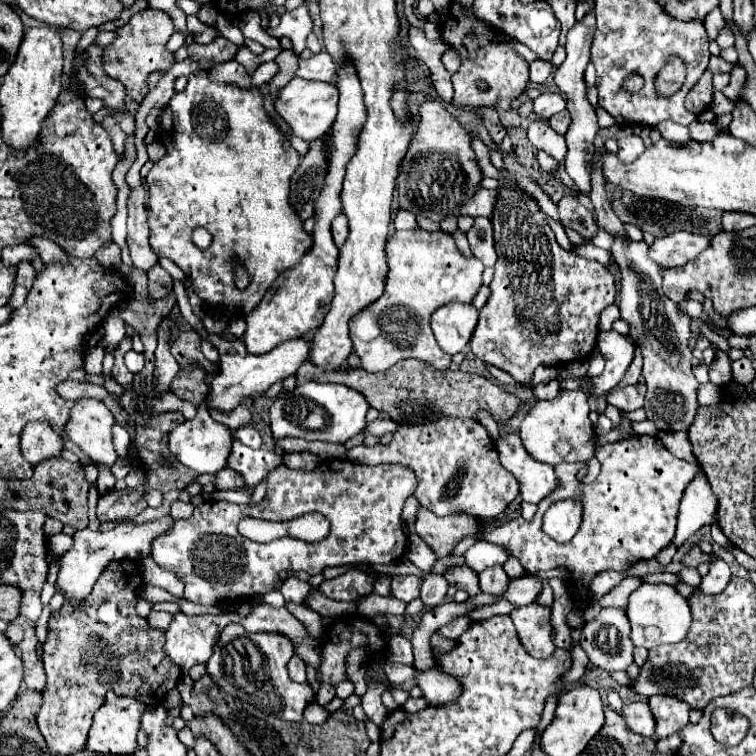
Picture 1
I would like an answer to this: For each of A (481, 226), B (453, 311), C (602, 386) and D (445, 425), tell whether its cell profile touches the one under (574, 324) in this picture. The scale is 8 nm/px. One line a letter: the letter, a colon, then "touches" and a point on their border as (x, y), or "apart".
A: touches (493, 241)
B: touches (474, 328)
C: touches (596, 341)
D: apart

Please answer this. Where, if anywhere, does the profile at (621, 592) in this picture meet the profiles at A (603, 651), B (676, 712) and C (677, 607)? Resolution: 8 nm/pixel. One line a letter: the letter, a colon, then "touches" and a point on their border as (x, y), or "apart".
A: touches (615, 607)
B: apart
C: touches (630, 595)

